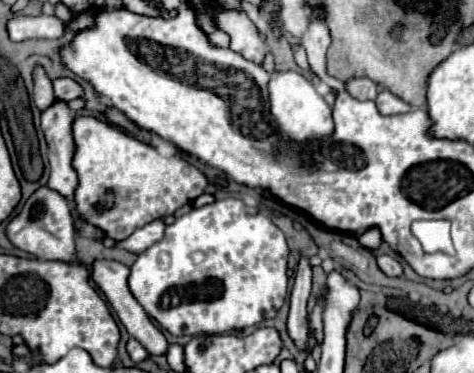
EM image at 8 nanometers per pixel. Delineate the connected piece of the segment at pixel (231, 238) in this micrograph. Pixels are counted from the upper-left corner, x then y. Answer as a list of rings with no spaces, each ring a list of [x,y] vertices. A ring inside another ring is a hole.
[[[237,198],[215,200],[215,202],[205,204],[201,208],[193,208],[191,212],[177,218],[171,226],[165,228],[165,236],[159,242],[155,242],[149,250],[139,254],[139,258],[135,260],[135,264],[131,268],[129,288],[131,288],[133,296],[137,298],[137,302],[145,308],[145,312],[175,336],[183,336],[183,334],[189,334],[189,336],[193,336],[193,334],[223,334],[223,332],[229,332],[229,330],[241,330],[241,328],[247,328],[247,326],[255,326],[255,324],[259,324],[263,320],[269,320],[269,318],[273,318],[277,314],[277,310],[283,306],[285,296],[287,296],[287,284],[289,284],[289,280],[287,280],[287,256],[289,256],[289,246],[287,246],[285,234],[259,208],[249,208]],[[193,250],[205,250],[207,256],[205,256],[205,260],[201,264],[195,264],[191,260]]]

